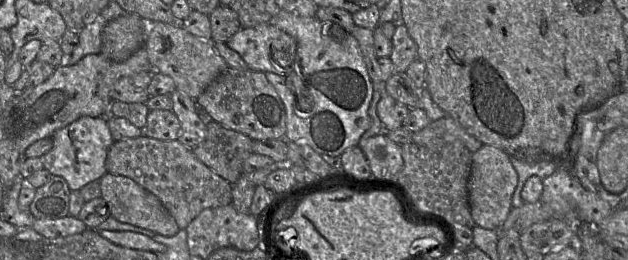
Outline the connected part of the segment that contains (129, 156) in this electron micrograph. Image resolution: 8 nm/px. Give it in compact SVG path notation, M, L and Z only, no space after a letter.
M141 135L114 142L105 167L107 173L128 177L155 195L180 229L186 229L202 211L227 206L232 201L233 185L200 162L192 150L178 141L158 140Z

